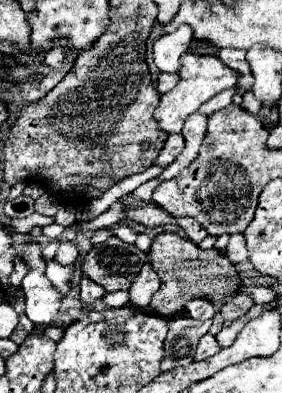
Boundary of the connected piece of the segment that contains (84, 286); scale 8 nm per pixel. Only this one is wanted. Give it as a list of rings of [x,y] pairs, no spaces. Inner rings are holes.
[[[82,275],[82,279],[80,279],[80,299],[82,299],[82,303],[92,303],[92,301],[100,299],[104,293],[106,291],[100,285],[96,285],[90,277]]]

